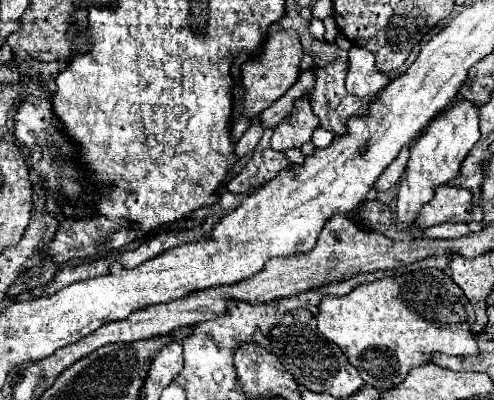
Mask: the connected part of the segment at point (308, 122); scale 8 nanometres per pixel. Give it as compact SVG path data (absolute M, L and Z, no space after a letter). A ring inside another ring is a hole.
M307 98L295 104L295 112L283 120L271 136L271 148L285 152L289 148L301 148L305 142L311 142L313 130L319 128L319 118L313 114Z

